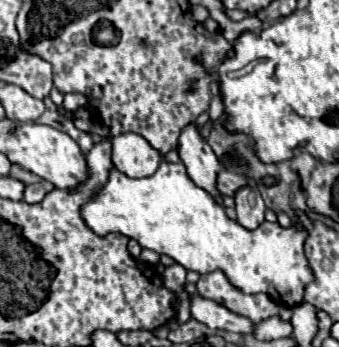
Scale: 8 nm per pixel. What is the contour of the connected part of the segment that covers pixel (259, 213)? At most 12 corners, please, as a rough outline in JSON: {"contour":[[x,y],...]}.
{"contour":[[255,185],[235,193],[237,221],[255,229],[265,221],[265,203]]}

